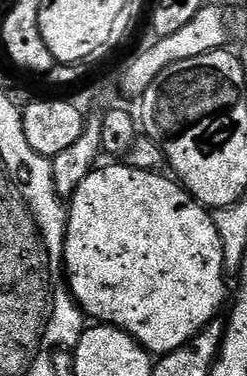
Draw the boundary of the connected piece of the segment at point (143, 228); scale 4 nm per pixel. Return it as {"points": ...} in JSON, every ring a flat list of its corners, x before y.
{"points":[[129,164,122,166,106,166,96,168,80,184,80,188,74,193,68,202,68,217,66,220,66,243,64,244,64,277,70,287,71,294,78,301,82,313,87,319,98,324,117,326,128,333,151,355,161,356,171,354,176,348,180,348,186,342,191,342,204,327,219,317,218,309,226,298,226,279,228,274,225,266,224,248,221,246,220,233,217,232,213,213,202,203,196,201,181,184,173,177,165,173,152,170,137,170]]}

